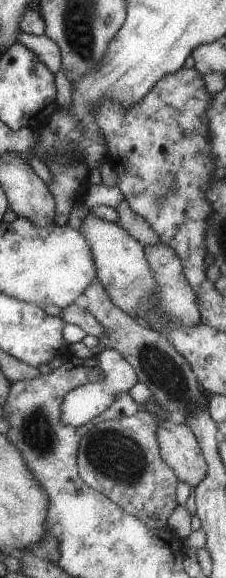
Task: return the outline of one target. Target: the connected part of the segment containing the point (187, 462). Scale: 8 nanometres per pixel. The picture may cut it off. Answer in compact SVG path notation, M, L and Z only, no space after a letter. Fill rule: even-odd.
M170 420L159 421L156 432L157 444L161 447L161 458L173 468L174 475L177 475L178 479L195 488L205 478L208 469L195 435L184 424Z

